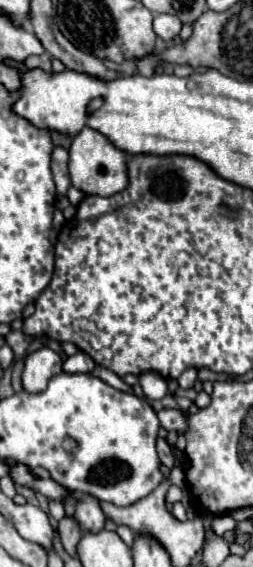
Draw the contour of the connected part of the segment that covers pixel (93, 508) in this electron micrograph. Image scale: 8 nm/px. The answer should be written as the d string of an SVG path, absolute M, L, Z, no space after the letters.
M84 494L78 502L76 502L76 520L80 520L80 526L86 530L86 532L98 532L100 528L104 528L104 512L100 508L100 500L90 496L90 494Z

